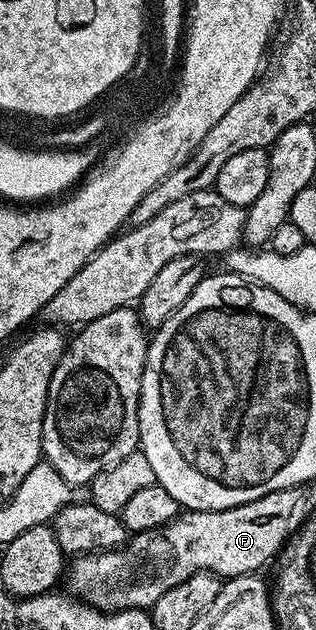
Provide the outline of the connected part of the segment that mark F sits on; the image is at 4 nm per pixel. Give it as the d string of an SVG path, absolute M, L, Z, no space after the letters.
M298 488L282 489L232 509L218 509L217 511L197 509L180 512L179 516L174 517L167 525L134 534L129 543L118 549L105 549L97 553L76 556L72 560L75 562L72 565L70 562L65 569L65 585L66 581L68 585L66 588L74 591L80 600L86 601L94 609L100 609L102 613L120 613L126 609L147 611L157 603L157 599L161 599L161 595L165 595L165 591L177 587L177 583L185 583L185 579L189 579L194 573L200 571L214 573L220 579L255 573L271 556L272 560L287 544L287 538L296 520L295 512L299 509L299 493Z

